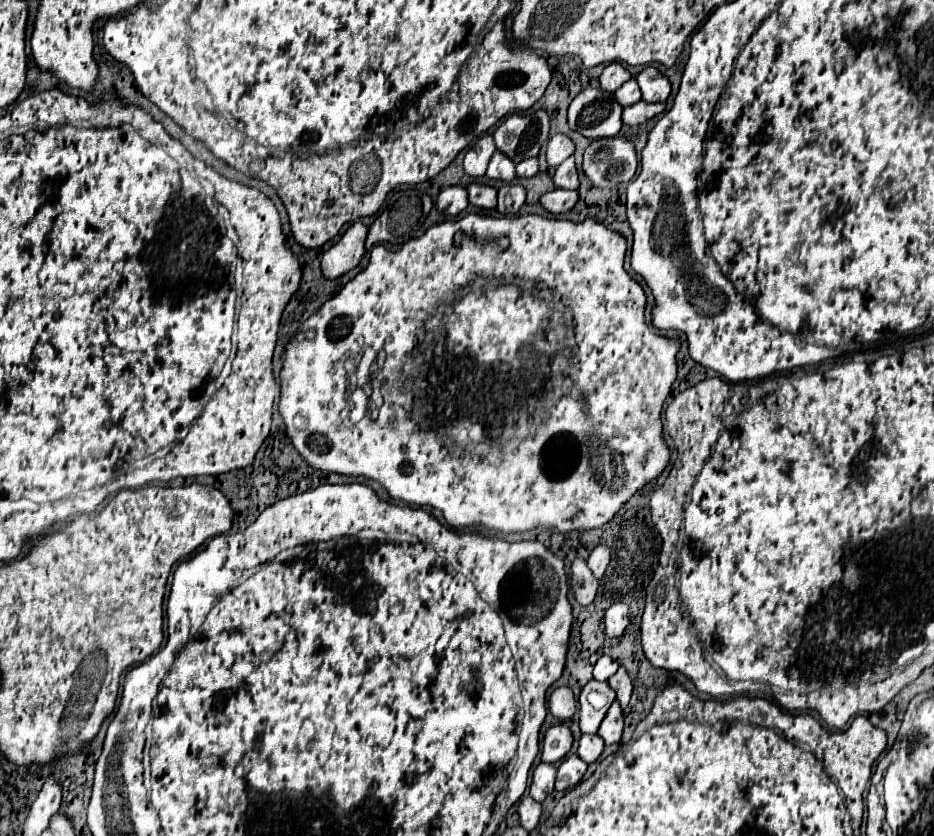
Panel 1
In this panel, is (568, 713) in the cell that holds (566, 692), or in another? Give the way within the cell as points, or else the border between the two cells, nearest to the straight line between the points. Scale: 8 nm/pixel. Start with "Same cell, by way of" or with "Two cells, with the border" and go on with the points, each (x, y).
Same cell, by way of (566, 703)

